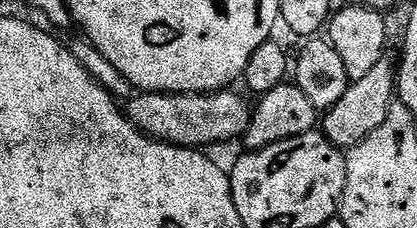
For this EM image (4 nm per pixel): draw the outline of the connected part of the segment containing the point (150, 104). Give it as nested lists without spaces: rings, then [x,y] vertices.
[[[235,90],[221,92],[138,92],[130,97],[124,111],[140,131],[162,144],[205,150],[222,141],[245,137],[252,104]]]

